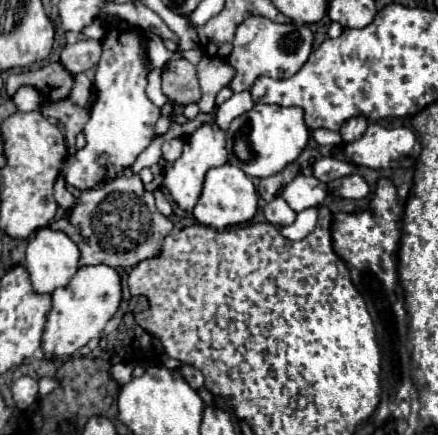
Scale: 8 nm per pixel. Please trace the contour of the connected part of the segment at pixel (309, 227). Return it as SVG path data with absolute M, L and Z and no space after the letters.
M316 207L300 211L296 221L282 229L282 235L288 239L304 239L310 231L314 231L316 221L318 221L318 209Z

